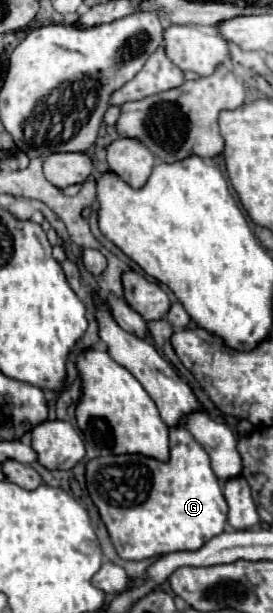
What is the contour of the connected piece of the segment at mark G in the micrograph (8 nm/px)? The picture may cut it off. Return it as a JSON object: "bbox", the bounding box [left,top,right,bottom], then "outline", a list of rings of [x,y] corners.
{"bbox":[86,429,228,561],"outline":[[[170,429],[170,461],[160,463],[142,455],[96,457],[86,465],[86,485],[102,521],[108,527],[116,553],[128,561],[162,557],[176,551],[198,551],[208,539],[220,535],[226,527],[228,505],[220,491],[218,477],[210,467],[208,453],[194,441],[188,429]]]}

